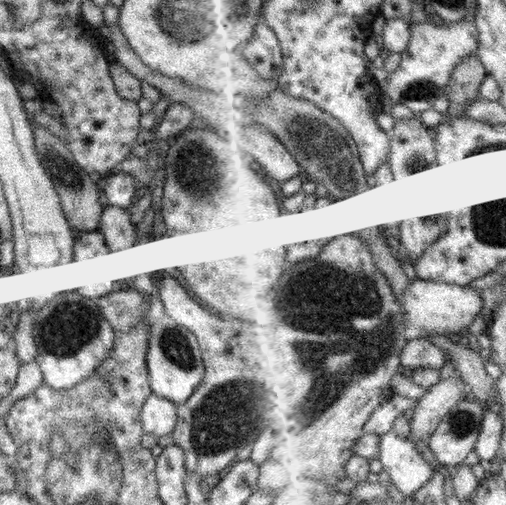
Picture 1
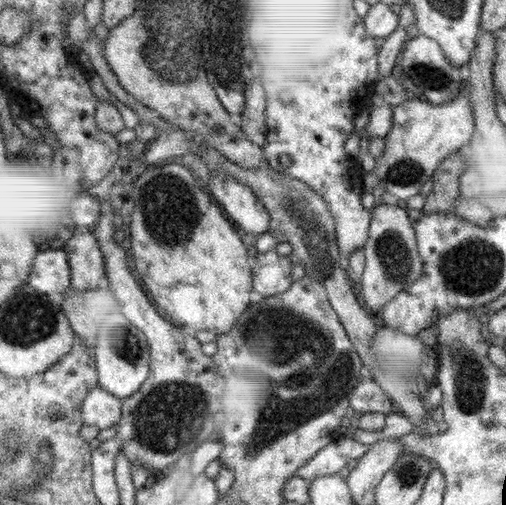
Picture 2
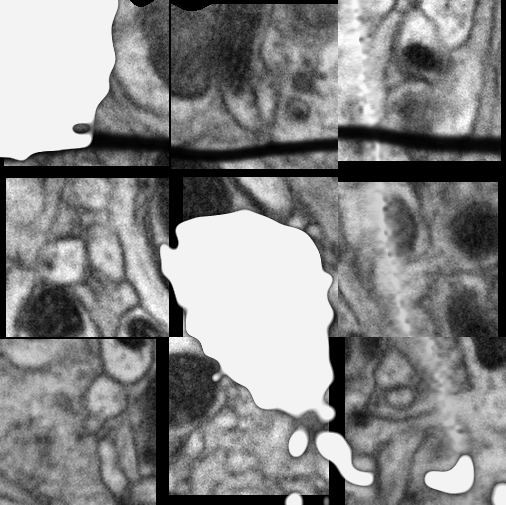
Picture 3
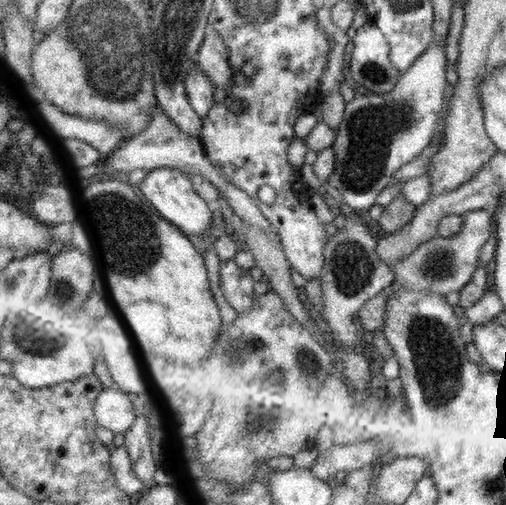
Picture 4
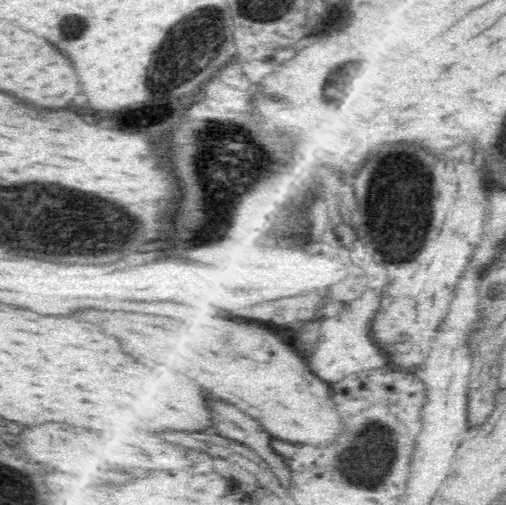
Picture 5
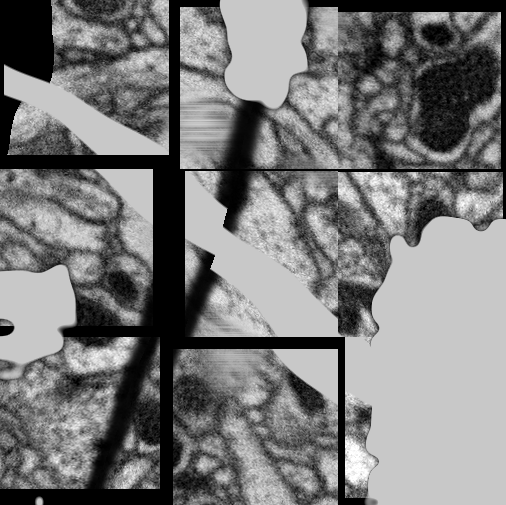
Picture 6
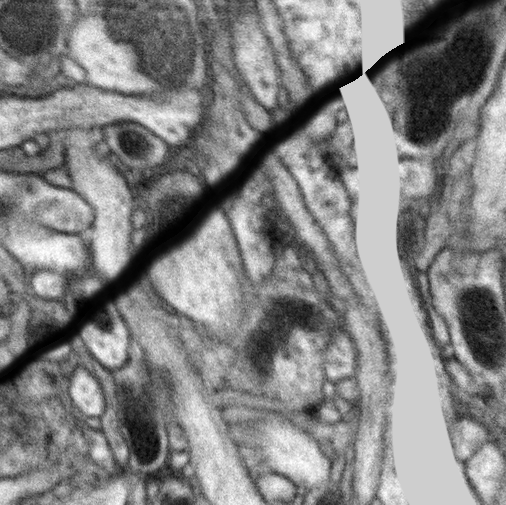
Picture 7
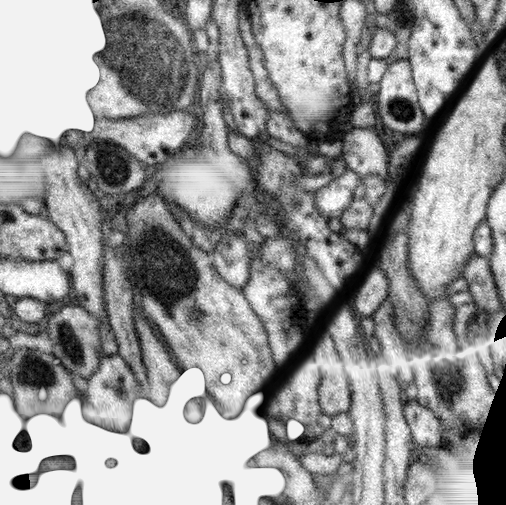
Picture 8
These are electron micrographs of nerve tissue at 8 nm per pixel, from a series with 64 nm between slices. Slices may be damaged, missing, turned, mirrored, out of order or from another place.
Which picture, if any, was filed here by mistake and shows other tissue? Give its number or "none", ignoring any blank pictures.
5

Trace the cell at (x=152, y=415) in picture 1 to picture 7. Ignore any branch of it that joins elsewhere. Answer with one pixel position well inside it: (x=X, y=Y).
(x=86, y=393)

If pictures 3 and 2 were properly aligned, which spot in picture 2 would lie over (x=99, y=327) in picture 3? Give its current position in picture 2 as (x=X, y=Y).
(x=77, y=333)

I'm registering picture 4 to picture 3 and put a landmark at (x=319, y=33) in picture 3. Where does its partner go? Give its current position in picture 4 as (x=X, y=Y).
(x=261, y=28)

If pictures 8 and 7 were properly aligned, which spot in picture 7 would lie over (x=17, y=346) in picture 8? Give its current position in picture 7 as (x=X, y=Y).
(x=36, y=322)

